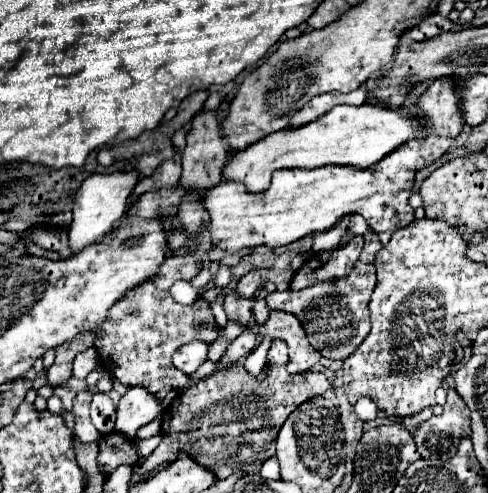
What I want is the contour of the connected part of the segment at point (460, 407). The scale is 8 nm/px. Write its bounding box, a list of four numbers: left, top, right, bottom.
[413,390,471,460]

